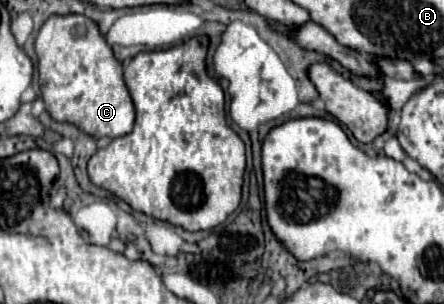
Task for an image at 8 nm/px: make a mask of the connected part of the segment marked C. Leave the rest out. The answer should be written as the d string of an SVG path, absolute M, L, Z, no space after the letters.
M50 16L34 42L40 74L40 98L56 122L70 122L94 138L118 138L134 126L134 104L122 80L122 64L114 58L98 26L86 16Z

